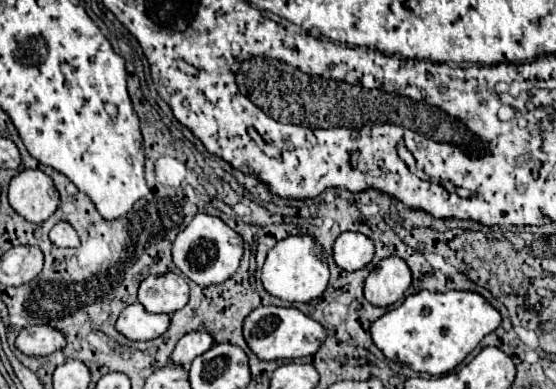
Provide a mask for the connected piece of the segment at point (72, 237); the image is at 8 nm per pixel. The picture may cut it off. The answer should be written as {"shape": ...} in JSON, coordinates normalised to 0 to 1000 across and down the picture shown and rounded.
{"shape":[[[108,568],[94,584],[90,594],[90,620],[101,630],[101,635],[140,635],[144,630],[144,614],[137,604],[137,594],[129,589],[126,573],[119,568]]]}

